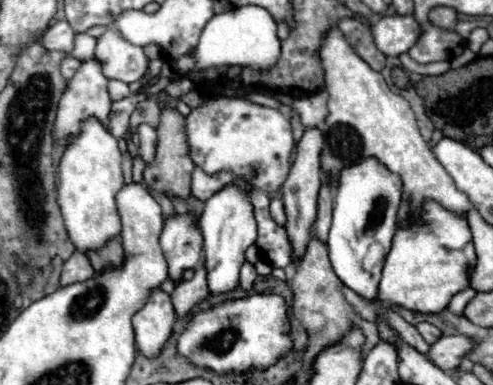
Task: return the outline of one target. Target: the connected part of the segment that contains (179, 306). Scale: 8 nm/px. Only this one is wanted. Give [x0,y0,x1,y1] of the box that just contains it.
[171,265,209,319]

